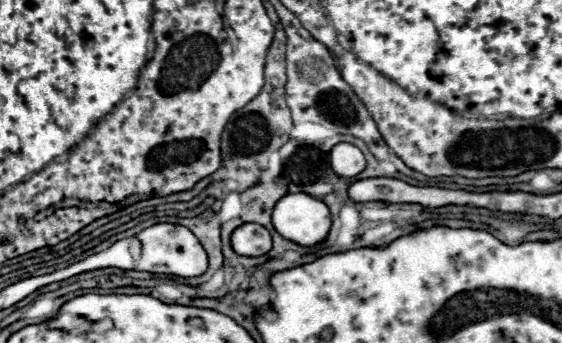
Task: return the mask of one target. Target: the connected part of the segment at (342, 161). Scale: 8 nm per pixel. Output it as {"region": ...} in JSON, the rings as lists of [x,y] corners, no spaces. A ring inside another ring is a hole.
{"region":[[[336,144],[330,152],[332,170],[342,178],[354,178],[366,168],[364,154],[354,144]]]}

